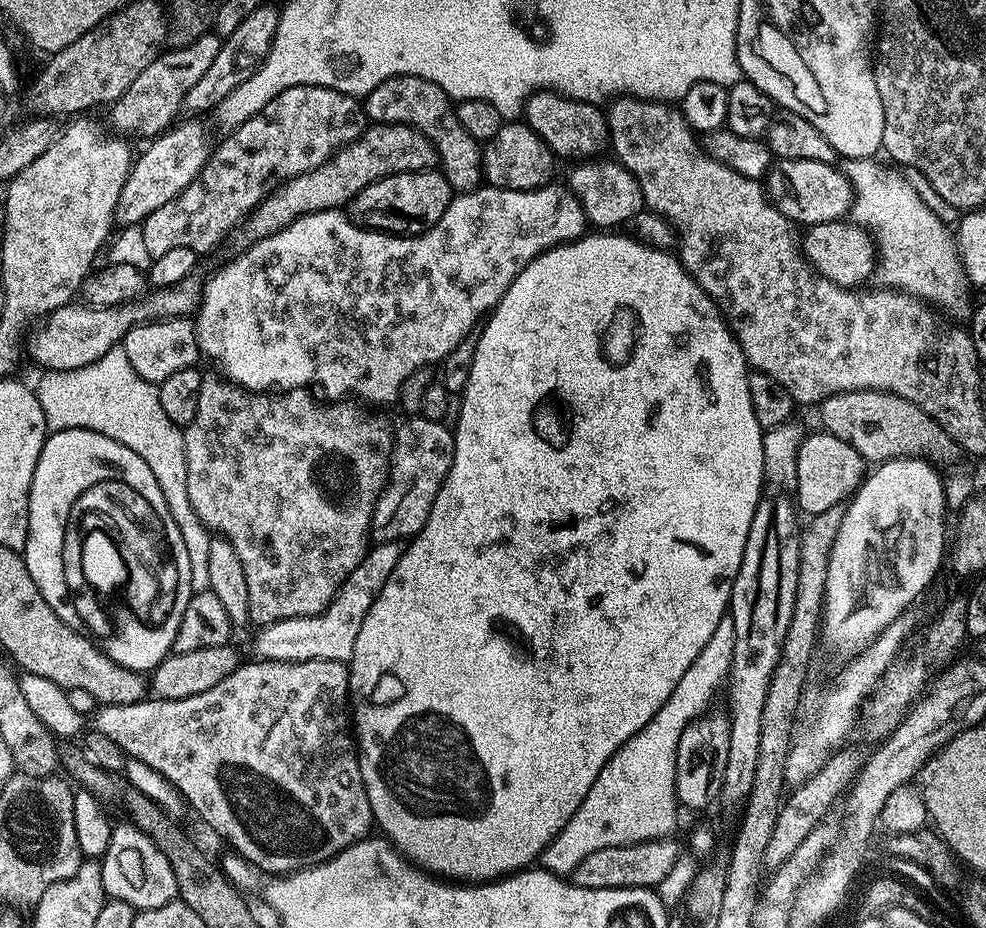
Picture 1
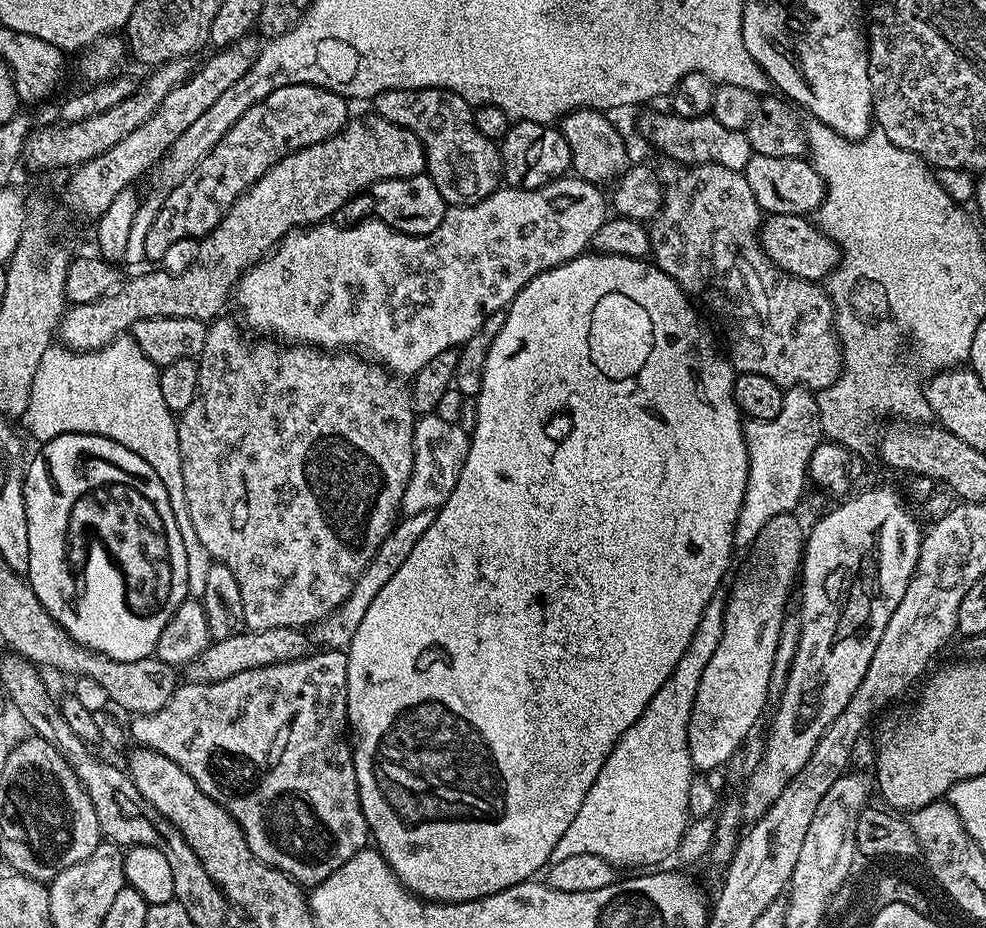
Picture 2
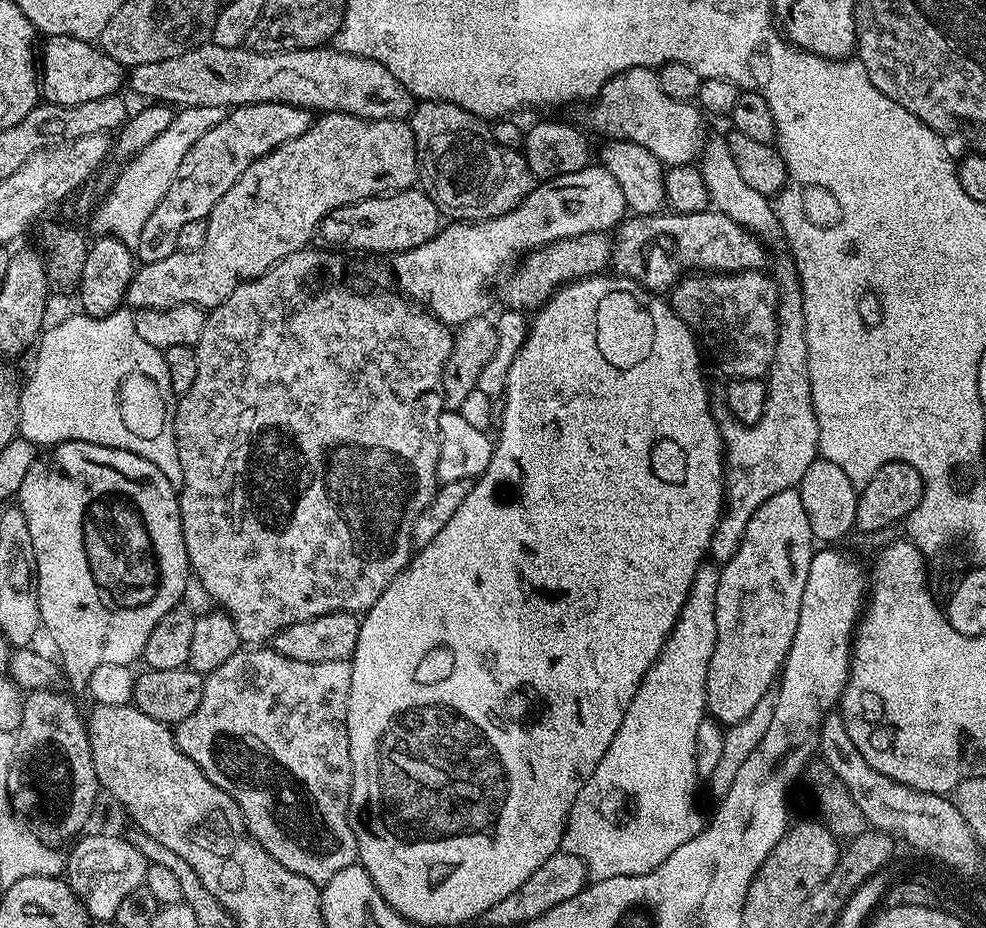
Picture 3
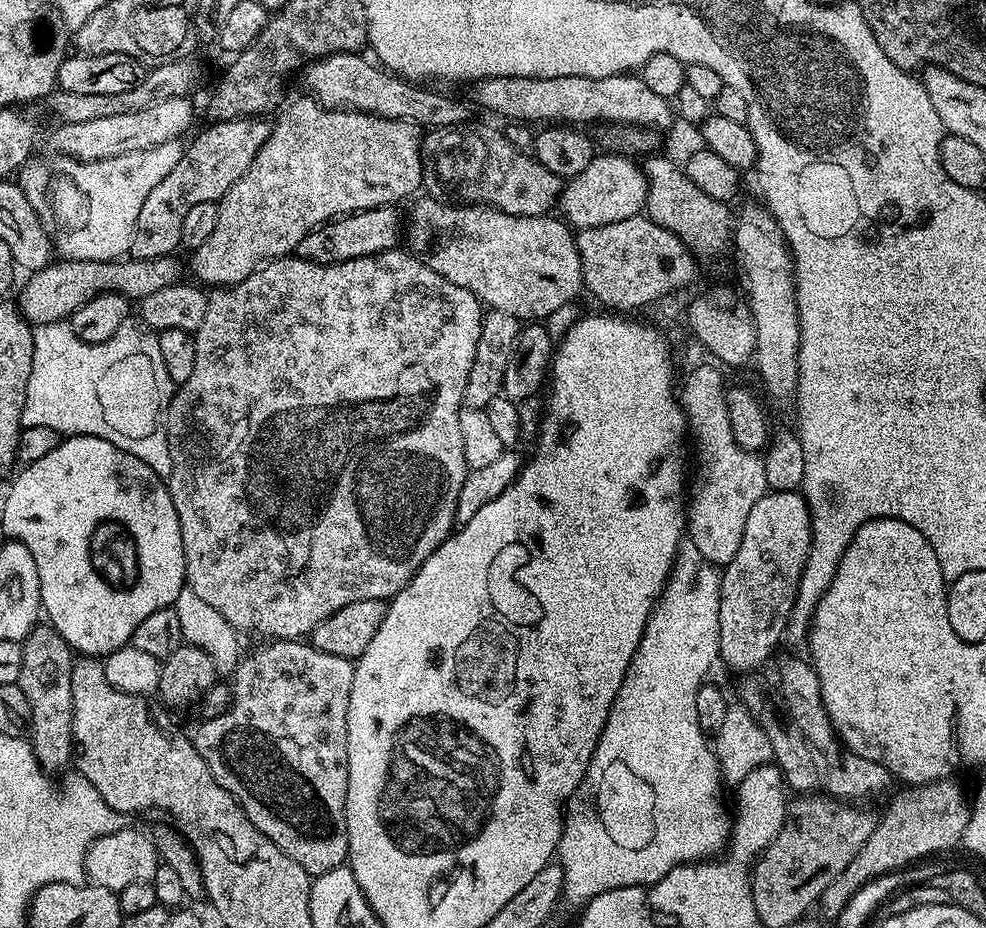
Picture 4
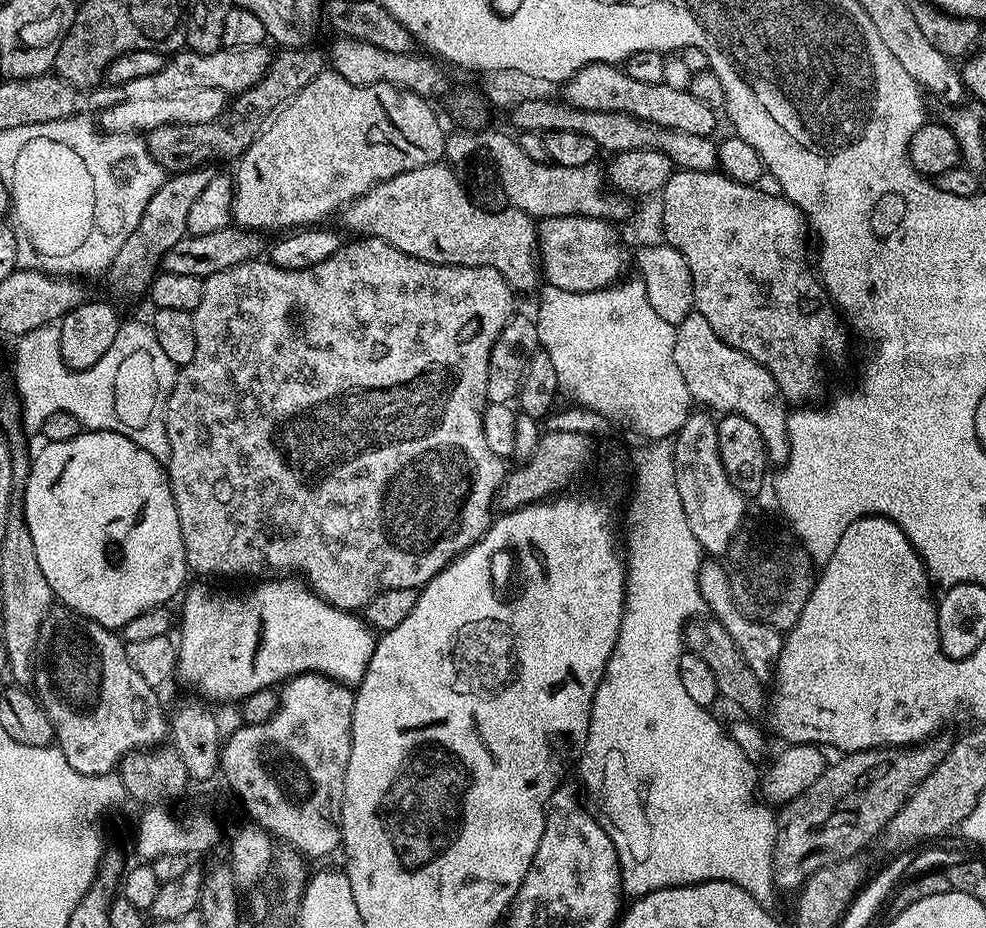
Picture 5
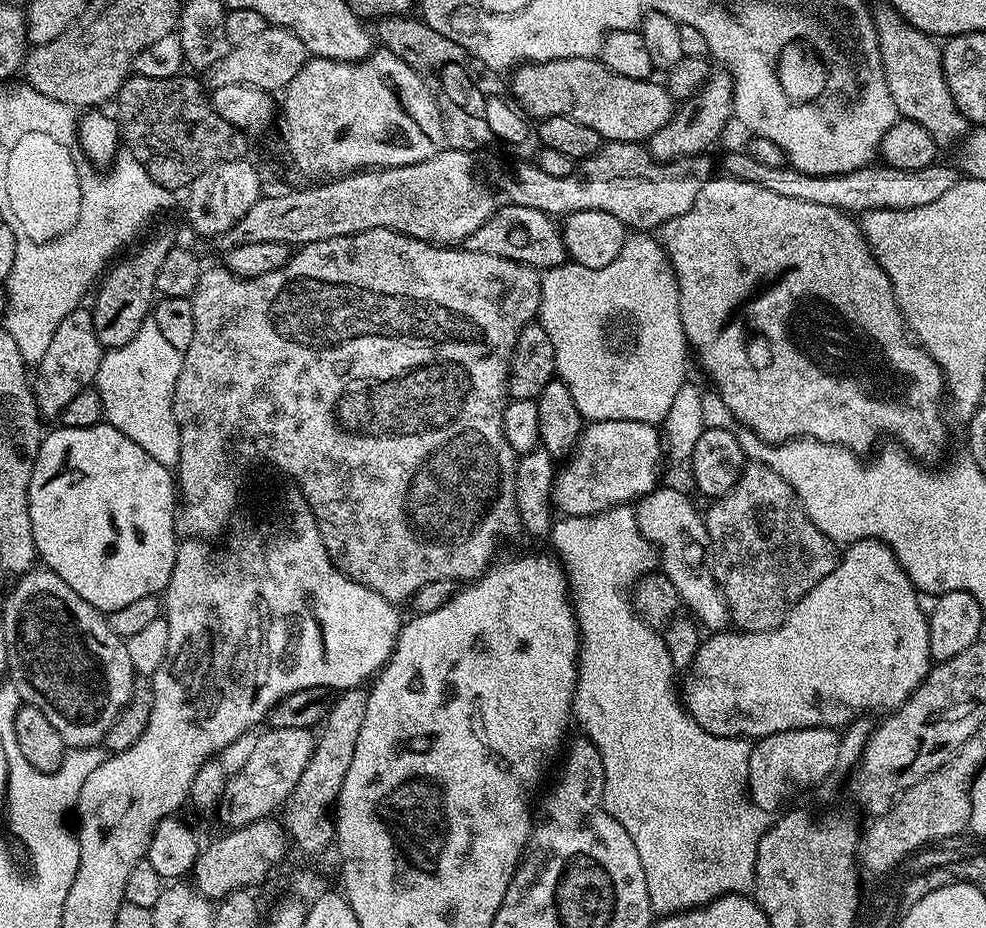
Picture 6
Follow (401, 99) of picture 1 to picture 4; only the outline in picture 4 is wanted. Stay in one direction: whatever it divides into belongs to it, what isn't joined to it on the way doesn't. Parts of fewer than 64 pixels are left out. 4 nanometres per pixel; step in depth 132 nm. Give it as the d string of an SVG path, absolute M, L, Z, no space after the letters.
M476 122L455 124L453 128L434 128L423 137L422 159L424 161L423 187L429 188L436 198L451 198L456 202L468 204L485 203L506 214L515 216L542 216L551 213L557 207L562 191L561 177L556 176L546 166L536 161L535 155L522 154L496 128L479 128Z

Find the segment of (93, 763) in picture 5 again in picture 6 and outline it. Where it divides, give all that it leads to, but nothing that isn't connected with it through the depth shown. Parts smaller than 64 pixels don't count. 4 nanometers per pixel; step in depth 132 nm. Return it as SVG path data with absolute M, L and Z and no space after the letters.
M47 566L32 567L23 576L15 577L13 584L16 585L4 600L4 616L2 616L2 622L6 626L6 650L8 651L7 679L18 690L24 704L34 706L42 710L42 714L46 714L46 719L54 725L54 730L58 730L58 734L62 734L64 743L69 749L91 748L99 745L110 730L110 726L114 726L114 722L120 717L120 712L127 708L132 700L132 687L136 685L138 679L136 672L130 666L130 654L126 654L125 637L114 634L114 630L110 630L107 615L90 606L90 602L86 602L82 594L70 590L70 586L66 586L66 582L62 582L62 578L58 578L58 574L54 574Z

